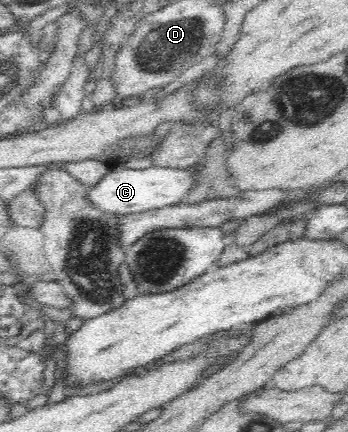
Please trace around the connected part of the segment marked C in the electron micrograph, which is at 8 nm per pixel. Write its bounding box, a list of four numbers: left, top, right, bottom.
[85,167,196,215]

